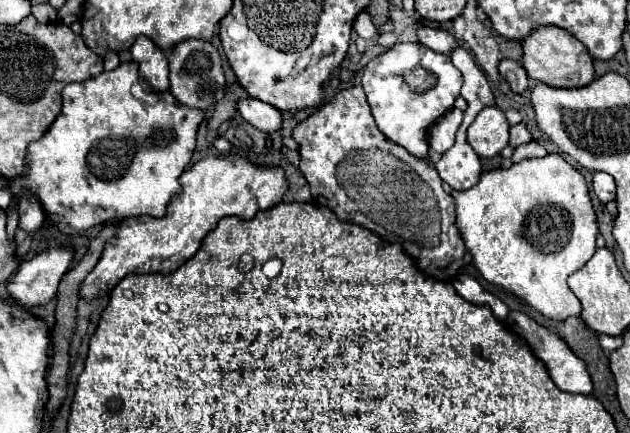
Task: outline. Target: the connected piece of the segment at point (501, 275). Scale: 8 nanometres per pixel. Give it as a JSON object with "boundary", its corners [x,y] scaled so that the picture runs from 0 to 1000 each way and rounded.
{"boundary":[[[890,356],[830,370],[805,393],[773,393],[751,434],[738,443],[719,439],[716,453],[722,462],[725,531],[732,536],[738,573],[751,591],[751,614],[776,656],[802,665],[871,739],[897,739],[922,725],[922,697],[900,661],[900,642],[944,587],[948,499],[929,411],[897,374]]]}

